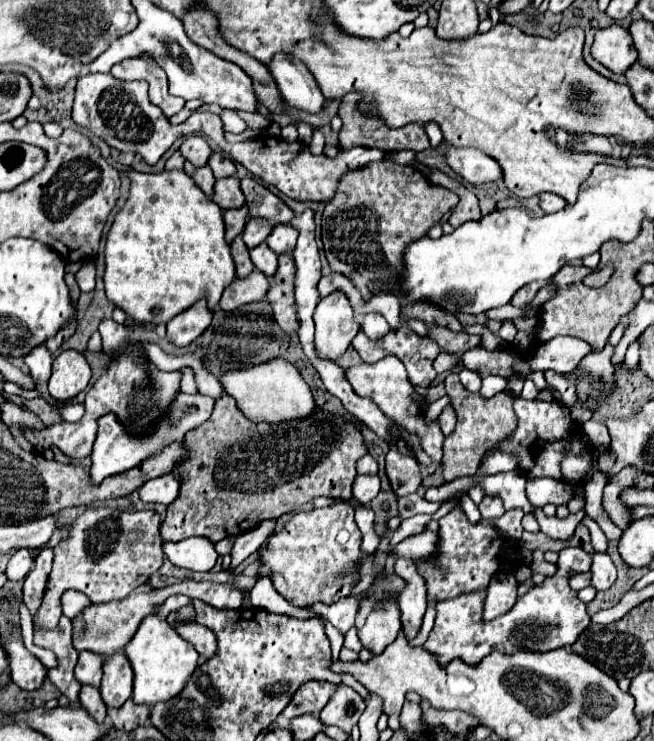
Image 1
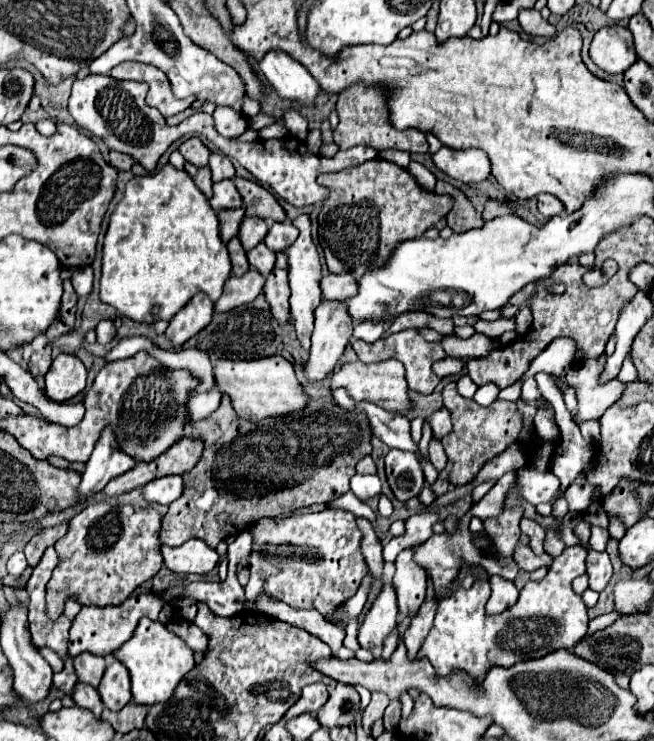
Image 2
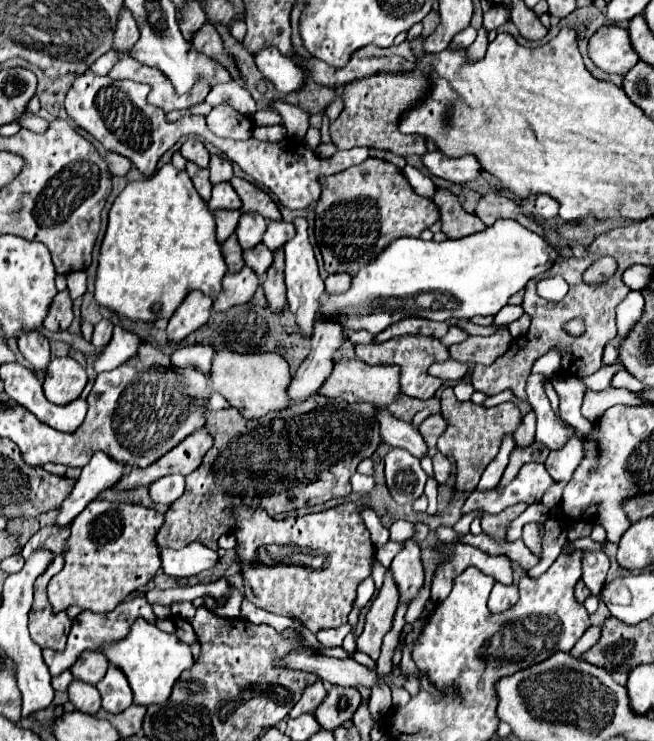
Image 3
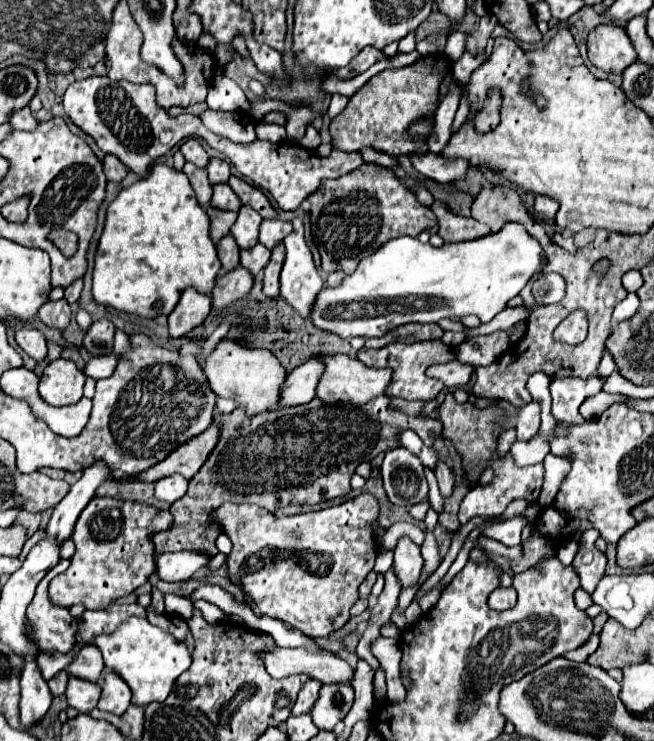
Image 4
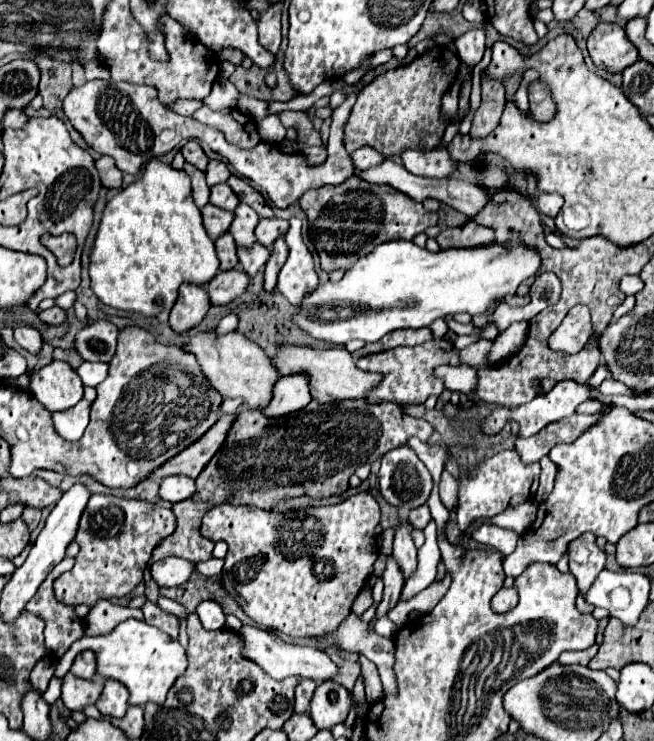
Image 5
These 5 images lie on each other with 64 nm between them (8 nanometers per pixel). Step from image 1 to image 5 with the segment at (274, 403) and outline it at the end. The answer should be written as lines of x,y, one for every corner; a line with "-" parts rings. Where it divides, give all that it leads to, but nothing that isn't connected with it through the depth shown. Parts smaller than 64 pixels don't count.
214,330
196,334
186,350
198,358
198,364
212,388
222,394
222,398
242,398
250,410
262,410
272,400
274,384
280,380
280,372
276,370
272,358
254,342
250,342
240,332
230,332
220,338
214,336

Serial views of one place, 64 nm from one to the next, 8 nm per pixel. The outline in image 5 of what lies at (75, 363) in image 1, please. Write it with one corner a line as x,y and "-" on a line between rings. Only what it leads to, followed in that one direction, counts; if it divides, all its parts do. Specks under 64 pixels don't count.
54,360
32,374
32,394
46,410
72,408
82,398
82,380
68,362

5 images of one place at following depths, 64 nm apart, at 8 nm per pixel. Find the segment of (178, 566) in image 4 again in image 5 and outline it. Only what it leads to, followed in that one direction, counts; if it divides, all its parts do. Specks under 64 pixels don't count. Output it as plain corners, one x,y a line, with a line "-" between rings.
170,556
154,562
150,566
150,572
152,572
152,578
158,582
158,586
180,586
190,578
194,568
196,568
196,562
180,556

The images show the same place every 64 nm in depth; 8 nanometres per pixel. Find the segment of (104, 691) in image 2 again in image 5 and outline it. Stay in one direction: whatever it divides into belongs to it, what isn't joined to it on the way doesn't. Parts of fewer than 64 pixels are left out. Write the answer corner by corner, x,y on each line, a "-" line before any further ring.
106,680
104,682
104,690
96,702
96,708
106,714
106,716
124,716
124,712
128,710
128,688
124,688
124,684
116,682
116,680

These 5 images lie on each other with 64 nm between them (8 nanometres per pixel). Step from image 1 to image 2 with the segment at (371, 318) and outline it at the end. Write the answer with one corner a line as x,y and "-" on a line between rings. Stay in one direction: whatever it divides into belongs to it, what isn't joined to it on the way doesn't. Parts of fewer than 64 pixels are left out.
376,320
376,322
360,322
354,326
354,338
362,338
364,342
376,342
380,336
384,334
384,322

